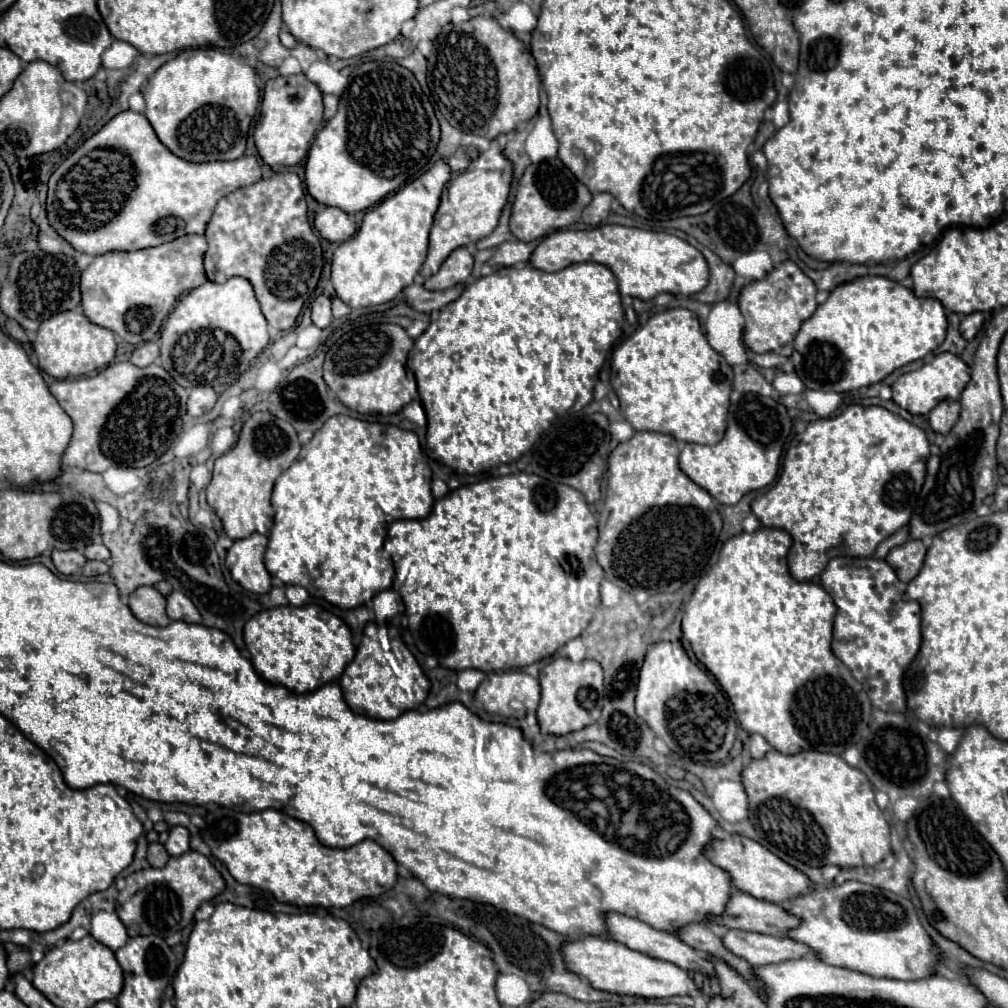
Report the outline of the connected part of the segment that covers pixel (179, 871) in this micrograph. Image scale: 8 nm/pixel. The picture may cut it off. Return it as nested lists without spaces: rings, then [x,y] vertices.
[[[186,852],[168,860],[164,868],[146,868],[126,878],[126,888],[116,900],[116,914],[128,930],[128,936],[170,936],[180,932],[194,918],[202,902],[212,900],[224,890],[224,878],[212,862],[200,852]]]

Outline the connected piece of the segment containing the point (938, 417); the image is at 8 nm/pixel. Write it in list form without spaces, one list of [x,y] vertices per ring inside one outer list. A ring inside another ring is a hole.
[[[942,400],[932,412],[930,412],[930,426],[934,432],[948,434],[950,428],[956,424],[960,416],[960,402],[956,400]]]

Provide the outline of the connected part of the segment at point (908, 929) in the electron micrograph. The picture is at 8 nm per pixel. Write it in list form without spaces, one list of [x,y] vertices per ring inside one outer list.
[[[856,880],[844,882],[842,886],[832,886],[826,890],[814,890],[808,896],[800,896],[786,906],[802,924],[788,932],[788,938],[798,940],[814,948],[822,960],[828,964],[838,964],[850,970],[866,972],[870,976],[890,976],[894,980],[920,980],[922,976],[932,976],[934,968],[942,962],[942,952],[934,944],[932,936],[924,930],[918,920],[914,904],[890,890],[882,890],[870,884],[860,884]]]

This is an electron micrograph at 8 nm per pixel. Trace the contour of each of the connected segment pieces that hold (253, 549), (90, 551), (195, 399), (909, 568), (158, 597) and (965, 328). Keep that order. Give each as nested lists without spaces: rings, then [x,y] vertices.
[[[250,534],[248,538],[234,540],[232,548],[226,556],[226,566],[232,578],[250,592],[266,594],[270,592],[270,574],[264,566],[264,552],[266,552],[268,538],[264,534]]]
[[[92,542],[92,544],[86,546],[84,556],[86,556],[88,560],[108,560],[108,558],[110,558],[110,552],[108,552],[108,548],[106,548],[104,544]]]
[[[210,386],[192,388],[190,398],[188,398],[188,414],[198,418],[198,416],[210,412],[214,408],[216,400],[218,400],[218,396],[216,396],[214,388],[210,388]]]
[[[908,540],[906,544],[892,548],[886,562],[890,564],[890,568],[894,568],[896,576],[904,584],[908,584],[918,574],[924,562],[924,554],[926,554],[926,546],[920,540]]]
[[[140,586],[128,602],[130,610],[138,620],[150,626],[168,626],[170,618],[166,614],[166,598],[152,586]]]
[[[982,312],[968,314],[968,316],[964,316],[964,320],[962,320],[962,324],[960,324],[960,334],[962,334],[966,340],[972,340],[972,338],[980,332],[982,324],[984,324]]]

